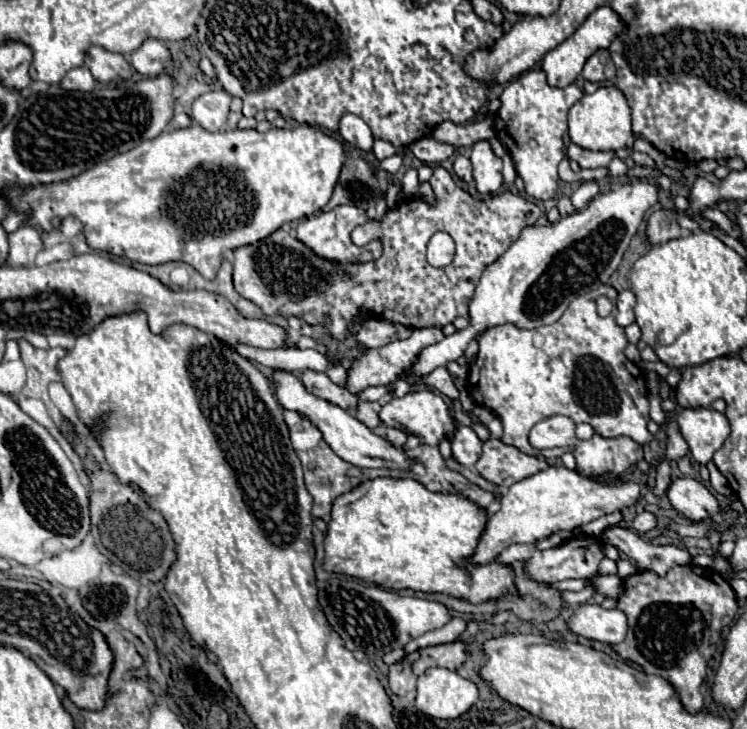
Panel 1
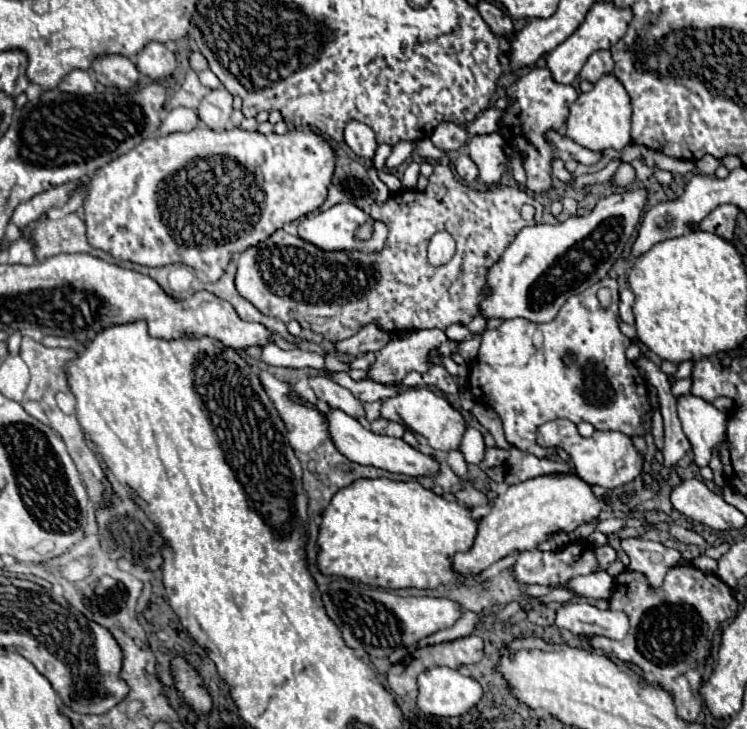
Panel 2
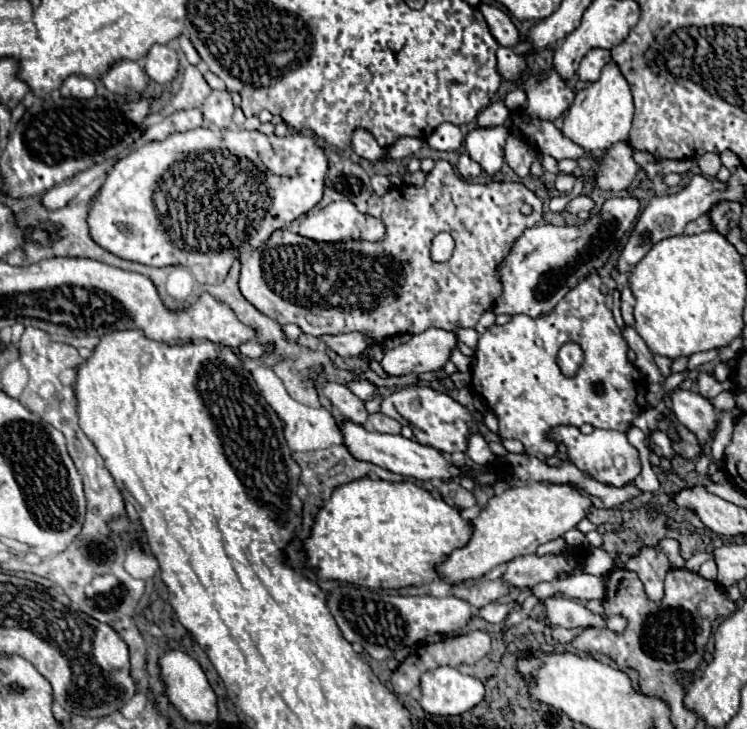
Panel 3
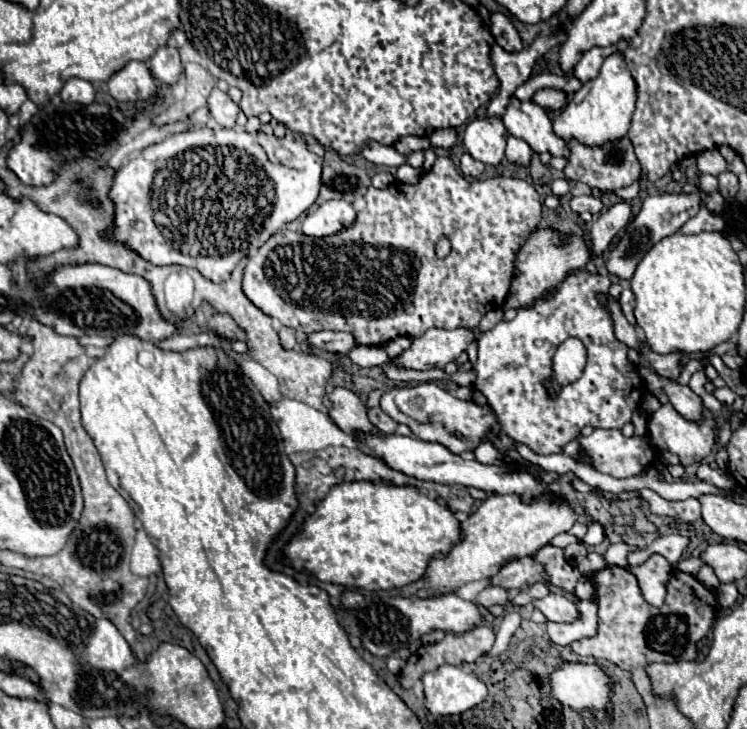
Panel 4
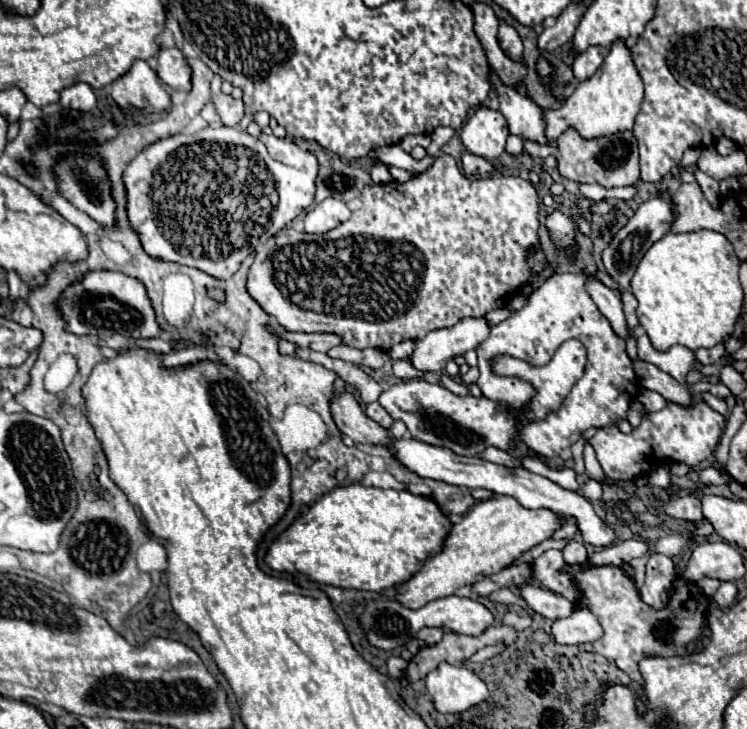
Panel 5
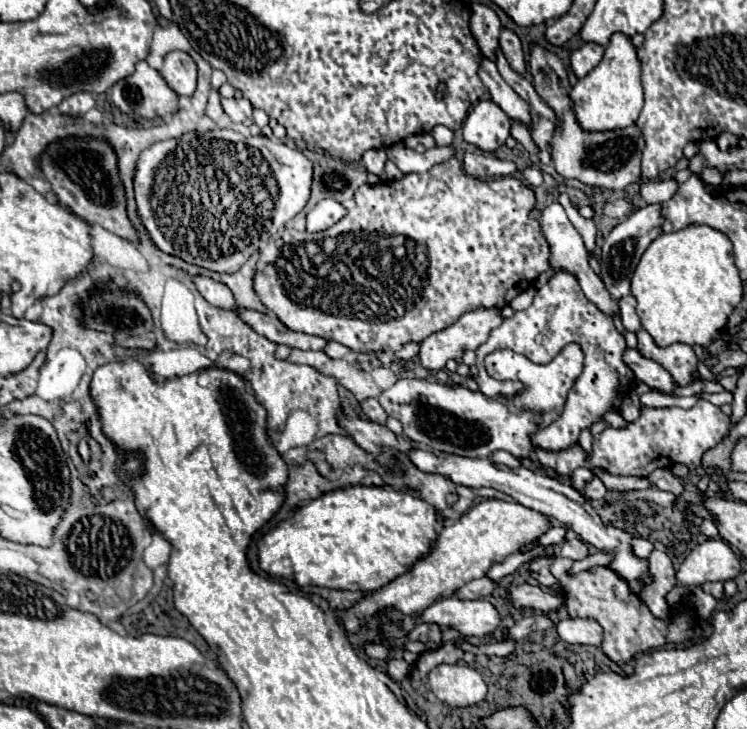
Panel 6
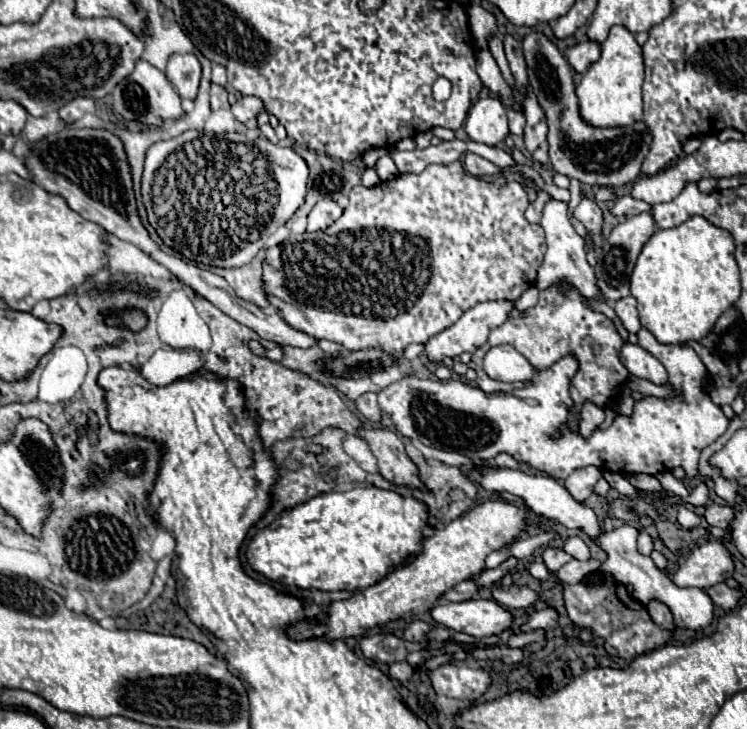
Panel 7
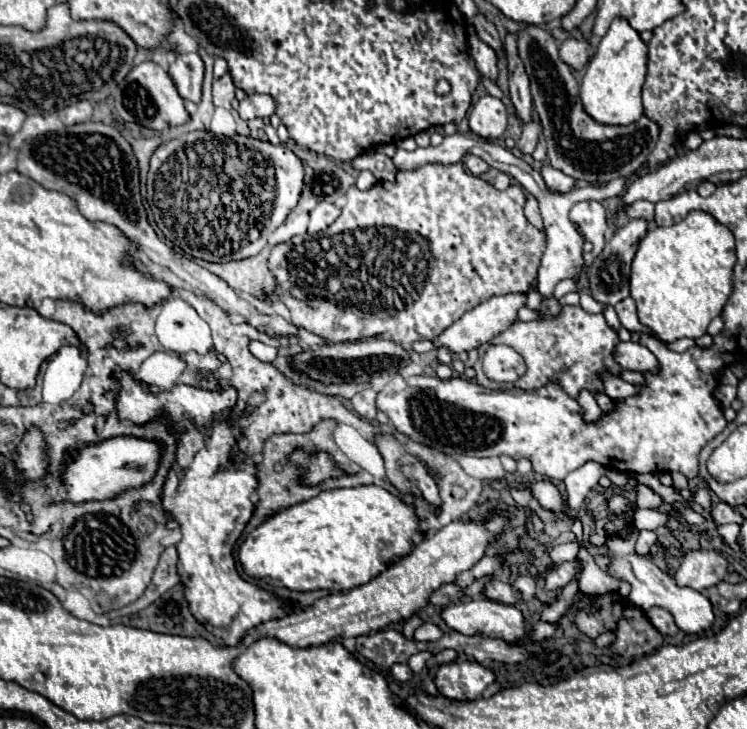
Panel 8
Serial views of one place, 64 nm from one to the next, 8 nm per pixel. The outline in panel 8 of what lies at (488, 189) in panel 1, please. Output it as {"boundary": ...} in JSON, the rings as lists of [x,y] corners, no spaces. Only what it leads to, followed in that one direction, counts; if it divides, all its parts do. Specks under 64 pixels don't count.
{"boundary":[[[482,96],[476,106],[472,106],[468,114],[470,130],[482,140],[496,140],[504,134],[508,118],[506,118],[506,108],[498,98],[492,96]]]}

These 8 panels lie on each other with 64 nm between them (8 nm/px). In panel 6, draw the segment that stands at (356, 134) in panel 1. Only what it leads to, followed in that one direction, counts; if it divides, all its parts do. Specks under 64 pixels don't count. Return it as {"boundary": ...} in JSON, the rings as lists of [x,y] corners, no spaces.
{"boundary":[[[394,144],[390,148],[386,148],[386,156],[390,162],[394,162],[404,174],[410,174],[410,172],[426,172],[430,170],[434,164],[438,162],[444,162],[446,158],[450,158],[454,154],[454,150],[450,146],[444,146],[444,148],[430,148],[426,150],[424,154],[416,154],[414,150],[408,150],[400,144]]]}

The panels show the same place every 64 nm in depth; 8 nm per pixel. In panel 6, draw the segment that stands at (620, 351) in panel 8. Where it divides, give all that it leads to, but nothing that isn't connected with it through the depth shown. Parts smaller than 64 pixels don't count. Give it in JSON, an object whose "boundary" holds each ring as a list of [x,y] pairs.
{"boundary":[[[626,350],[624,362],[632,368],[636,378],[642,380],[644,384],[648,384],[650,388],[654,388],[658,392],[664,392],[664,394],[674,392],[676,382],[672,380],[672,376],[658,362],[644,358],[638,350]]]}

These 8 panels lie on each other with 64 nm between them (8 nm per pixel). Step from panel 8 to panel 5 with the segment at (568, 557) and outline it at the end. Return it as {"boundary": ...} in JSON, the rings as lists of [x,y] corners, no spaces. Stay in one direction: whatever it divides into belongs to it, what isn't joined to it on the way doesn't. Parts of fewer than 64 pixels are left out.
{"boundary":[[[590,566],[576,574],[576,584],[582,592],[578,606],[588,606],[604,628],[600,640],[590,644],[578,644],[578,650],[602,654],[620,670],[624,670],[638,688],[644,686],[638,668],[638,662],[642,658],[688,656],[688,642],[694,642],[706,628],[706,612],[710,606],[710,598],[706,598],[706,594],[700,592],[700,588],[694,582],[688,582],[686,578],[676,578],[670,600],[662,610],[654,610],[652,606],[648,606],[640,598],[634,580],[618,566]]]}

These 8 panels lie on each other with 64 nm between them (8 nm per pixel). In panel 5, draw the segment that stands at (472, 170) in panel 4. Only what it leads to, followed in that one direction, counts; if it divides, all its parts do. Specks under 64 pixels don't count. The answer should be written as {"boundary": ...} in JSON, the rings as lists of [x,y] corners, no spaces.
{"boundary":[[[466,152],[466,154],[462,156],[462,170],[464,170],[466,176],[486,178],[486,176],[494,170],[494,166],[492,166],[492,162],[488,162],[488,160],[484,160],[484,158],[478,158],[478,156]]]}

